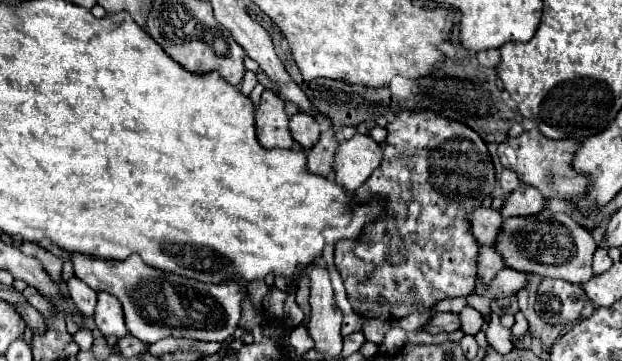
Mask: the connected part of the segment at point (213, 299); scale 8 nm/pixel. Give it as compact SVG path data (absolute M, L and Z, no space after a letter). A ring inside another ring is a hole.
M71 253L69 261L73 261L75 277L83 279L91 289L107 291L119 299L127 323L133 325L127 327L129 335L139 337L145 345L151 345L163 337L225 343L237 329L245 287L233 281L229 281L229 285L203 285L199 281L187 281L187 277L151 269L139 255L131 255L125 261L99 261L99 257Z

